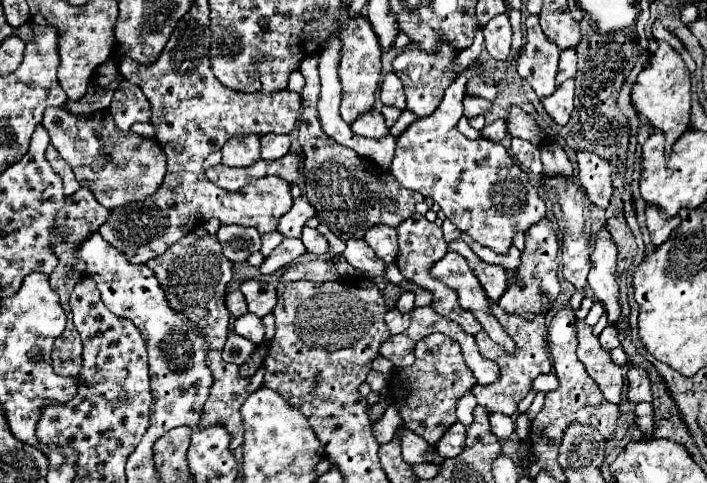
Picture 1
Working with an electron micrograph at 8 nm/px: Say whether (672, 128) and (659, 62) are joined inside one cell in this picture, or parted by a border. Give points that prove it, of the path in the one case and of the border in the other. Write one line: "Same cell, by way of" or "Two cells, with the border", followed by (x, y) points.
Same cell, by way of (656, 95)

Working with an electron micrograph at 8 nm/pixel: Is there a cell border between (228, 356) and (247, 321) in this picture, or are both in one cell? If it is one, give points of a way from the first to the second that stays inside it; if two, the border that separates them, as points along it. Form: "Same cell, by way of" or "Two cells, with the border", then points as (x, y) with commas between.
Two cells, with the border (233, 329), (237, 334), (239, 334), (239, 336), (246, 338), (248, 341), (254, 342), (256, 345)

